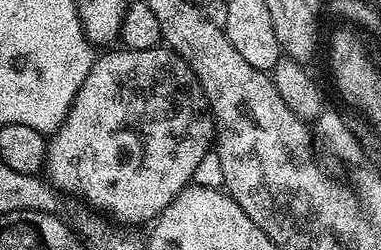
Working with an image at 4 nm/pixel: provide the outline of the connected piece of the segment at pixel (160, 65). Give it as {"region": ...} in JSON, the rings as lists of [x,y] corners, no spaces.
{"region":[[[121,46],[117,50],[102,51],[105,53],[94,59],[67,118],[48,137],[43,172],[58,192],[66,197],[78,196],[85,203],[82,205],[110,221],[148,225],[183,189],[190,187],[195,170],[210,155],[215,125],[201,83],[182,56],[165,46],[147,50]]]}

